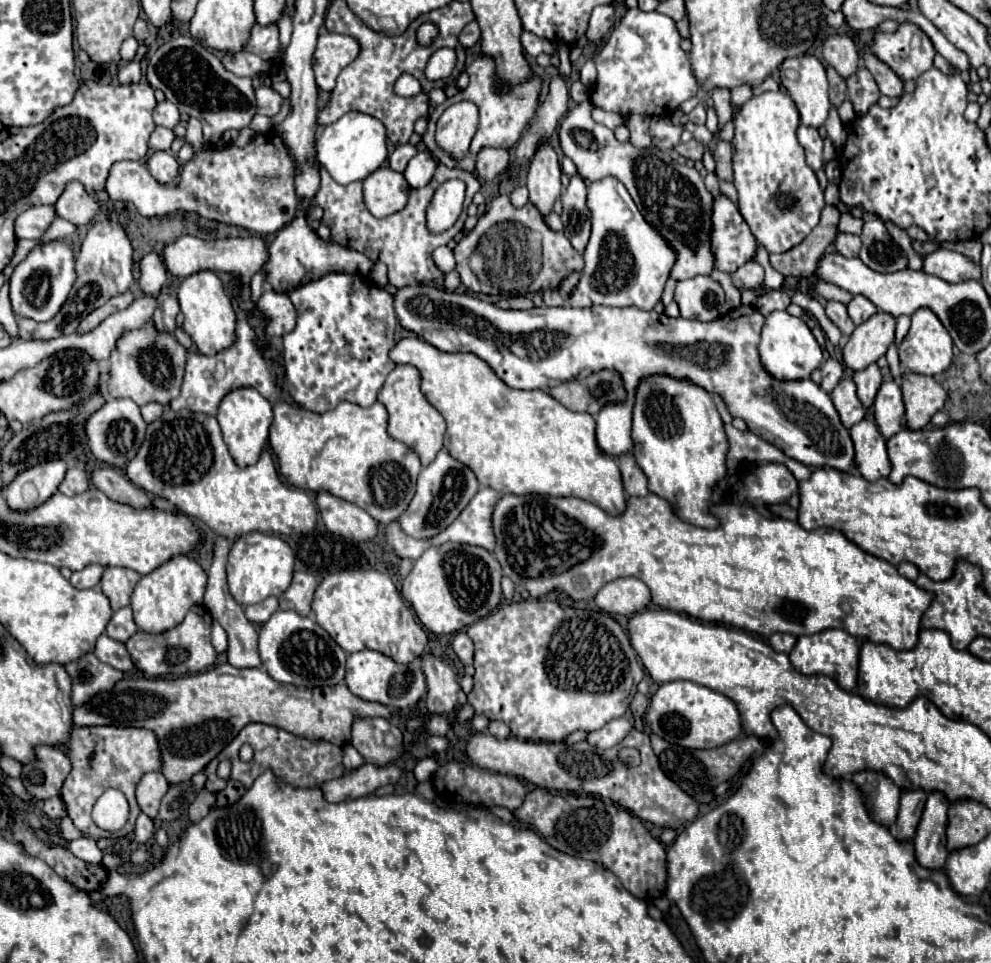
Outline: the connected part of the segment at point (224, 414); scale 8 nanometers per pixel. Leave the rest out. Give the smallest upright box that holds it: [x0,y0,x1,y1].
[216,387,272,467]

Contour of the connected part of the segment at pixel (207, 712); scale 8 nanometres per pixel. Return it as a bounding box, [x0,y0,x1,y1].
[74,663,392,785]

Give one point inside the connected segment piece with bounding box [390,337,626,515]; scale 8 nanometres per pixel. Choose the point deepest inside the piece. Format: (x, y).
(520, 442)

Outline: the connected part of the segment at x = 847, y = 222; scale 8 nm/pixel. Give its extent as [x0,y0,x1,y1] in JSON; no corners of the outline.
[838,213,864,235]

